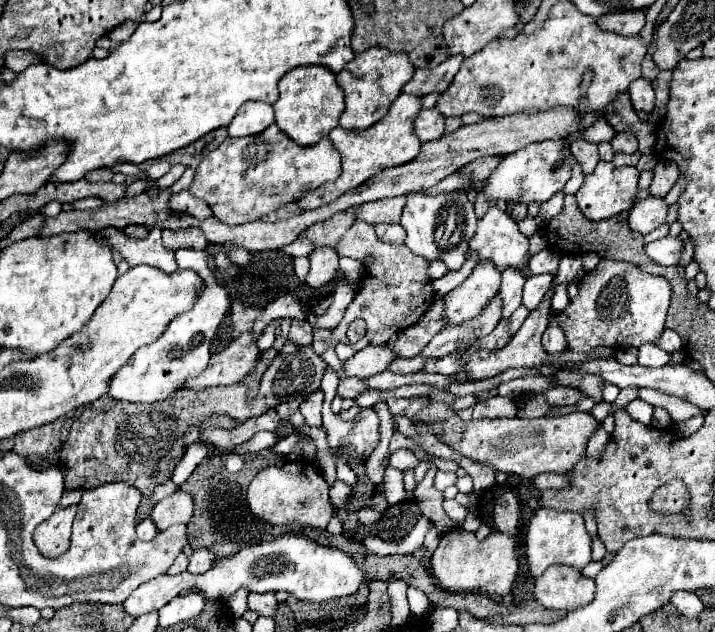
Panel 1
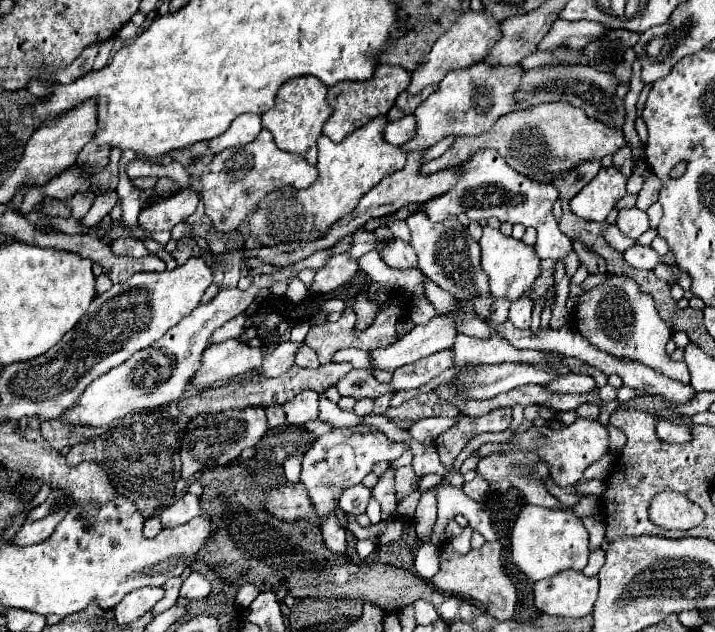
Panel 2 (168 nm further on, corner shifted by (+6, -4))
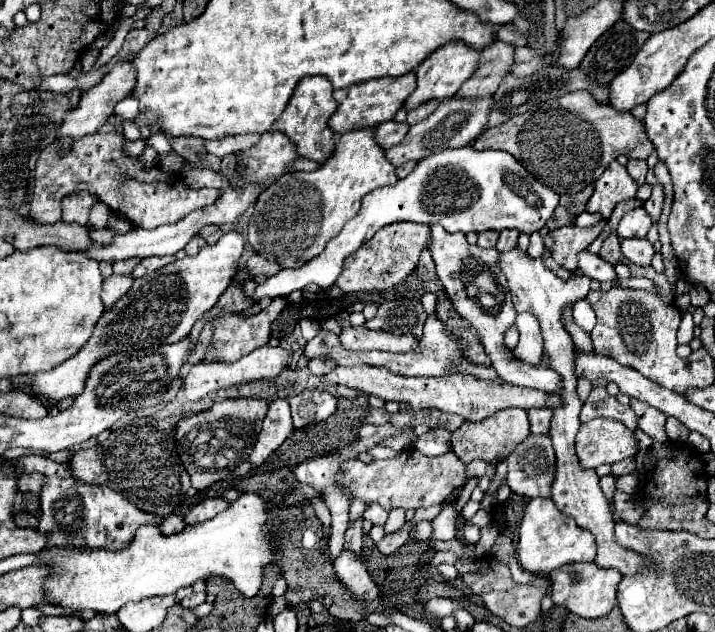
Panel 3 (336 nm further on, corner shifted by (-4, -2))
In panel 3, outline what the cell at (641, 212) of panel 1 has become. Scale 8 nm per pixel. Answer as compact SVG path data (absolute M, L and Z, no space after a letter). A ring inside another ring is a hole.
M634 208L620 220L616 234L620 238L646 238L652 224L654 222L644 208Z

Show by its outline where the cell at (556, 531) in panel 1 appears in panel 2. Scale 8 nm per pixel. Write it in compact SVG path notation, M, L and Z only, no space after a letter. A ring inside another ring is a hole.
M526 504L516 518L510 540L512 562L534 582L562 570L584 570L588 562L588 532L574 512L564 508L542 508Z

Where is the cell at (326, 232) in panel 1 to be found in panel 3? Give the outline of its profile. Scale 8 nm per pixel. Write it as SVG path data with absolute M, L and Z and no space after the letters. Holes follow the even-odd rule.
M254 254L248 260L246 268L252 272L252 276L274 276L276 272L282 270L282 266L278 266L278 262L270 262L268 258L262 258L260 254Z

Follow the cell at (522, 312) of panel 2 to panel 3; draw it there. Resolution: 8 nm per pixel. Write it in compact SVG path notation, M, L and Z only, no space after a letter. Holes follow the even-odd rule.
M522 312L516 316L516 328L520 330L520 342L514 348L514 352L530 364L538 362L542 356L542 334L538 320L532 314Z

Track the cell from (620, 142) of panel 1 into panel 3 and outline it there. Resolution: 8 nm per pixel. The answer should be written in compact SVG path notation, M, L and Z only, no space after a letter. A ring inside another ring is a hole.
M630 160L626 168L628 168L628 174L634 178L636 184L644 184L644 176L646 176L646 170L648 170L646 160Z

